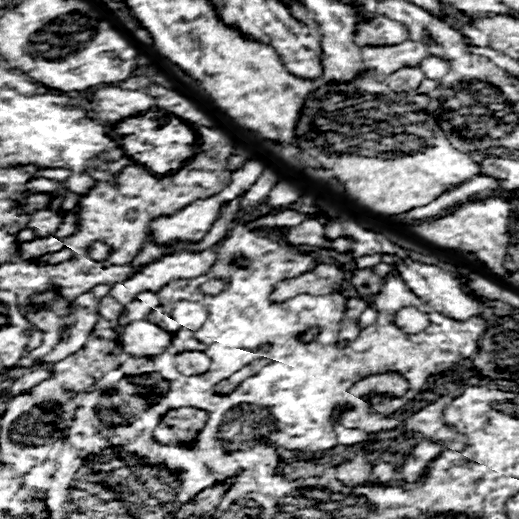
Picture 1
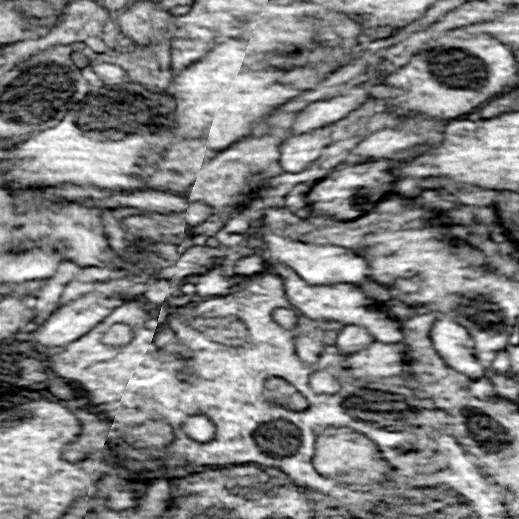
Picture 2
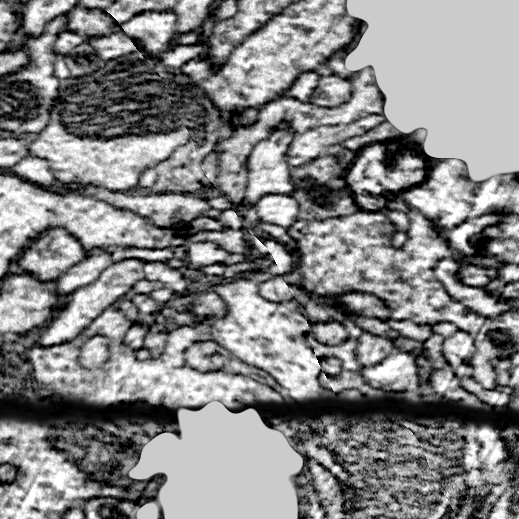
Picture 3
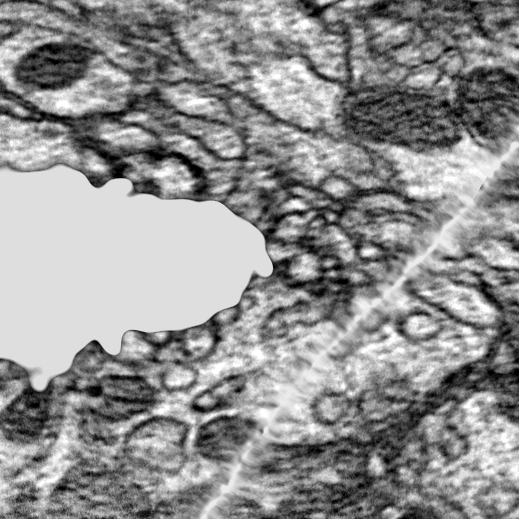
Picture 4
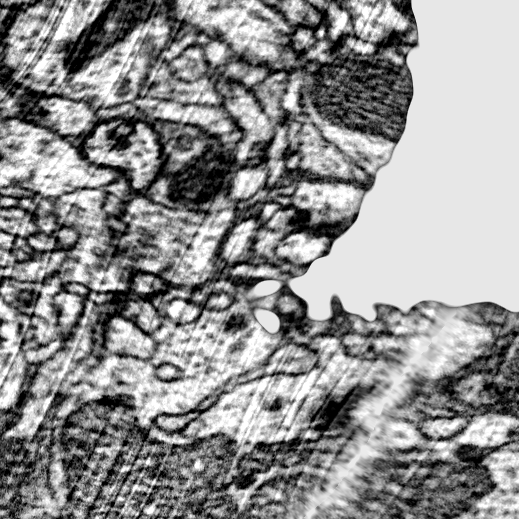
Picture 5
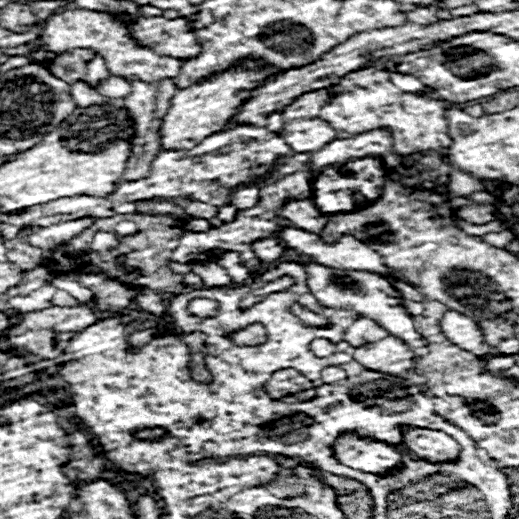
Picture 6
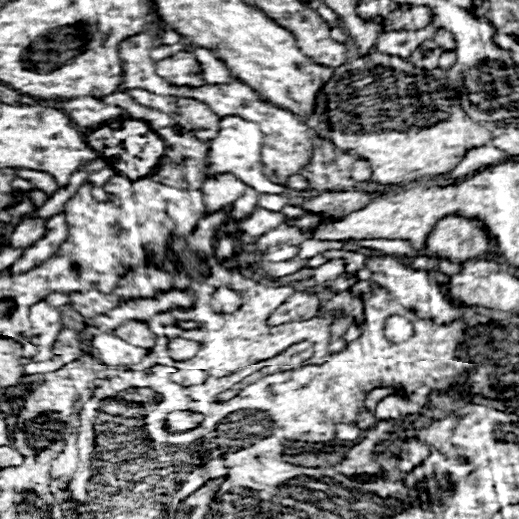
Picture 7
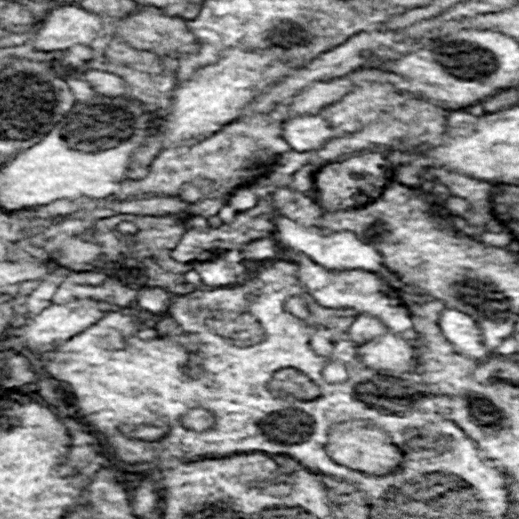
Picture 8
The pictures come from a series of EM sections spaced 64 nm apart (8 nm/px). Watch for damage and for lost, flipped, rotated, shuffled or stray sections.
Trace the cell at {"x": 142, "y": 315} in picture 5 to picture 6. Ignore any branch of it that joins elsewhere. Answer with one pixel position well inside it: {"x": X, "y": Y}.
{"x": 362, "y": 331}

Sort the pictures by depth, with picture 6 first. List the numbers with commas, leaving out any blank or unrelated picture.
6, 8, 2, 4, 1, 7, 3, 5

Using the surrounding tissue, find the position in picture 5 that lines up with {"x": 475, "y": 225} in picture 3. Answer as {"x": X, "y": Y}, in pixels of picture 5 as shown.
{"x": 29, "y": 195}

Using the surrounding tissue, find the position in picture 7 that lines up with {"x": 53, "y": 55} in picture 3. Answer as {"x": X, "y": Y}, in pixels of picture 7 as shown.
{"x": 455, "y": 42}

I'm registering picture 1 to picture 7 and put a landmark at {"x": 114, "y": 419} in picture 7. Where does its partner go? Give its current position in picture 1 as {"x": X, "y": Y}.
{"x": 110, "y": 418}

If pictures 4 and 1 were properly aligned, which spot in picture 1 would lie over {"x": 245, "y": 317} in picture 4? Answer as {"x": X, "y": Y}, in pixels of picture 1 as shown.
{"x": 241, "y": 290}

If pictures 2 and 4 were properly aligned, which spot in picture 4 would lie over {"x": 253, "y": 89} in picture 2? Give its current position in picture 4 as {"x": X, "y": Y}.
{"x": 269, "y": 82}

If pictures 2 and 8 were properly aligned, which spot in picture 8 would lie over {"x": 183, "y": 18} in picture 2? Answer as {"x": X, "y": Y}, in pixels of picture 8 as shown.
{"x": 191, "y": 22}

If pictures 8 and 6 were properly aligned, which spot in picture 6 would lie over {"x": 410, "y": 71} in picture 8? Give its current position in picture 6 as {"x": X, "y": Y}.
{"x": 410, "y": 71}

